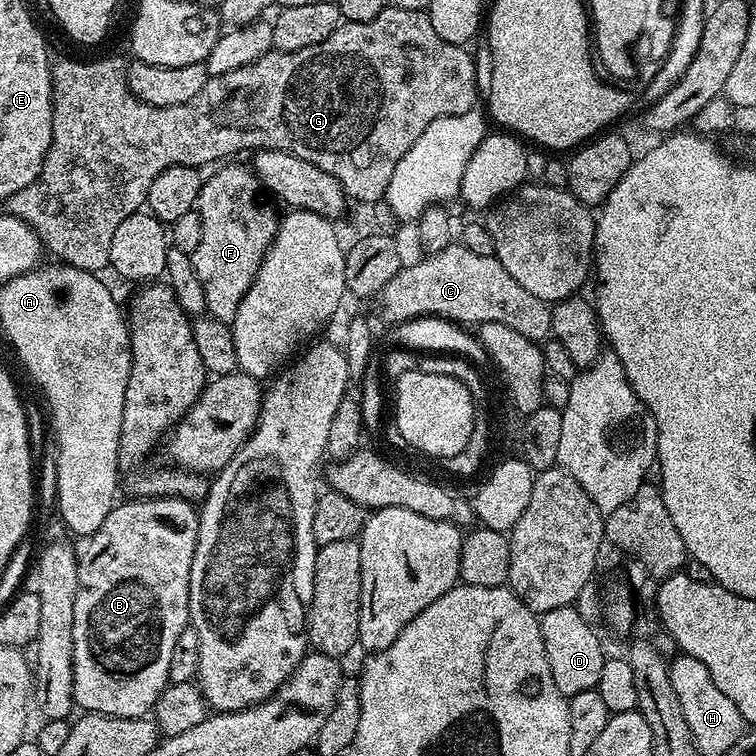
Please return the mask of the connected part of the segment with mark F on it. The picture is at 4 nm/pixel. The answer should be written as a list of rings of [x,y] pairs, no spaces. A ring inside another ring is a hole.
[[[236,162],[217,167],[217,172],[200,185],[194,210],[202,218],[202,242],[190,253],[198,282],[202,282],[202,294],[206,294],[207,315],[227,325],[231,325],[246,290],[255,282],[278,227],[278,215],[264,201],[256,173],[251,167],[232,163]]]

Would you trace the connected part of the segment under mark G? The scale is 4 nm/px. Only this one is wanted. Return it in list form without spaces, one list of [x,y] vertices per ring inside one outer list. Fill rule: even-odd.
[[[385,6],[384,9],[378,14],[378,18],[370,18],[370,22],[341,22],[334,30],[334,34],[330,34],[330,38],[326,38],[326,42],[318,42],[318,46],[306,46],[306,50],[294,50],[293,52],[278,52],[270,51],[265,56],[259,56],[256,61],[246,66],[238,66],[238,70],[230,70],[226,74],[221,76],[209,76],[206,86],[202,86],[201,92],[199,92],[194,98],[190,98],[190,102],[182,102],[182,106],[150,106],[146,102],[142,102],[136,97],[131,90],[128,89],[128,69],[125,61],[115,60],[114,57],[108,56],[105,60],[56,60],[52,65],[52,141],[48,147],[48,153],[44,159],[44,168],[40,172],[40,179],[30,182],[30,186],[26,186],[22,190],[18,190],[18,194],[11,196],[6,201],[7,215],[16,216],[22,222],[26,222],[26,226],[30,226],[34,230],[34,234],[39,238],[41,245],[45,249],[48,248],[53,252],[57,261],[74,266],[78,270],[86,270],[87,272],[94,272],[97,274],[103,273],[103,268],[109,267],[108,259],[110,258],[110,238],[114,238],[114,230],[118,230],[119,224],[122,222],[122,218],[126,218],[130,214],[141,211],[145,207],[148,198],[148,187],[150,182],[154,182],[154,178],[158,178],[158,174],[162,174],[162,170],[166,170],[170,166],[190,166],[191,168],[203,169],[204,164],[215,165],[217,162],[227,161],[235,152],[247,153],[249,150],[259,150],[261,148],[273,148],[274,150],[282,150],[283,152],[289,152],[294,154],[298,158],[306,158],[306,162],[314,162],[314,166],[318,166],[318,170],[322,170],[326,174],[330,174],[334,178],[338,178],[338,182],[344,188],[345,197],[351,198],[352,196],[356,200],[361,200],[364,204],[372,204],[375,200],[378,202],[384,200],[384,192],[388,188],[390,182],[390,174],[394,174],[394,166],[402,158],[402,154],[406,154],[406,150],[410,150],[410,146],[414,146],[414,142],[418,142],[418,137],[422,134],[422,130],[426,130],[426,126],[430,126],[430,122],[434,122],[434,118],[442,118],[443,116],[453,116],[454,114],[466,114],[466,110],[477,107],[478,93],[476,89],[476,61],[471,51],[467,52],[467,47],[459,44],[451,44],[446,42],[442,38],[438,38],[438,34],[434,30],[434,26],[430,22],[427,11],[416,11],[414,9],[400,9],[391,6]]]

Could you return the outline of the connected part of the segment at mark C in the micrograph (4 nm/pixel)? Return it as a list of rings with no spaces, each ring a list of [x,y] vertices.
[[[453,242],[446,250],[423,257],[417,264],[401,267],[382,291],[384,312],[392,322],[419,316],[438,316],[461,326],[479,326],[486,322],[502,322],[526,338],[543,342],[552,336],[552,309],[542,298],[529,294],[498,262],[495,256],[473,254],[466,246]]]

